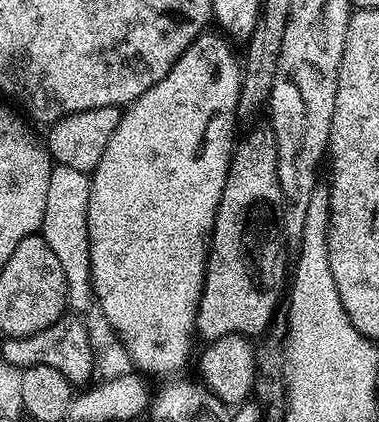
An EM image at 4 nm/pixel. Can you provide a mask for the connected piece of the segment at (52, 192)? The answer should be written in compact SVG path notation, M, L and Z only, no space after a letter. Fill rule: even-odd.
M51 166L48 177L48 194L44 205L41 236L48 241L48 249L56 253L60 269L66 278L66 298L75 312L82 313L92 303L90 285L90 238L88 237L88 201L90 175L80 169ZM75 307L75 308L74 308Z

